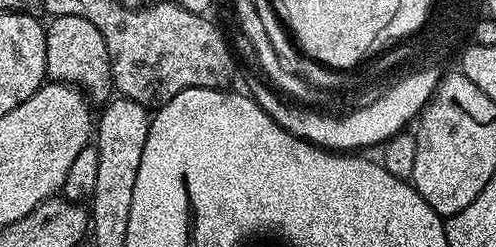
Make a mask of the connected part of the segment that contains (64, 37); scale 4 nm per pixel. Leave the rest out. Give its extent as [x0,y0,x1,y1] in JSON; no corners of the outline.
[44,16,113,102]

